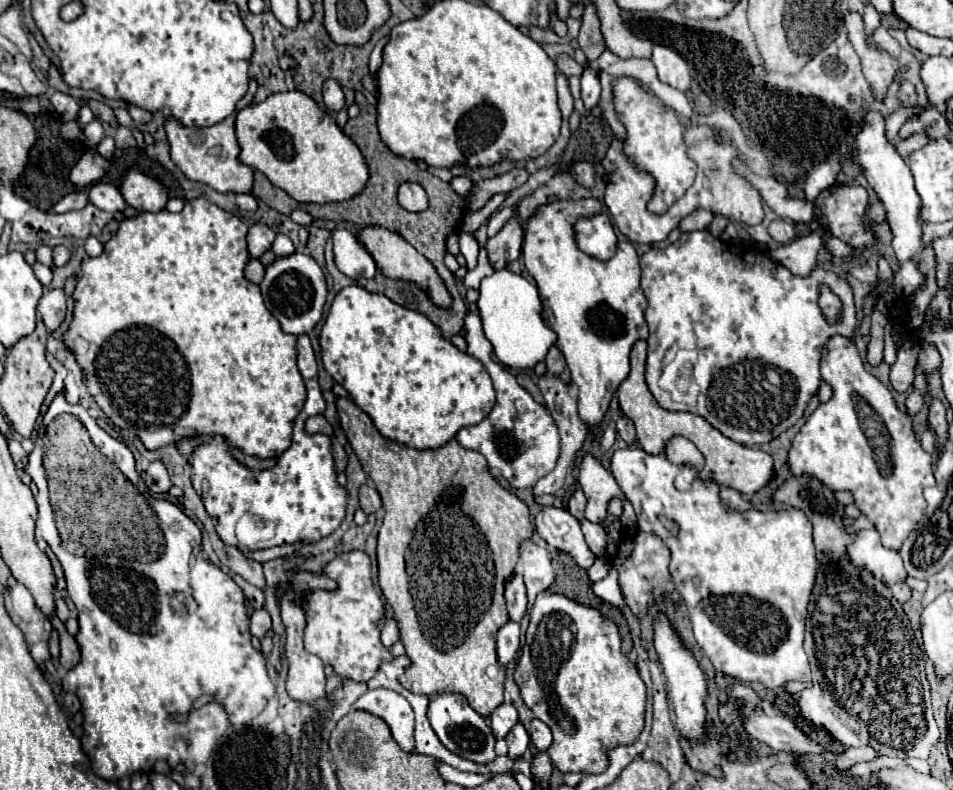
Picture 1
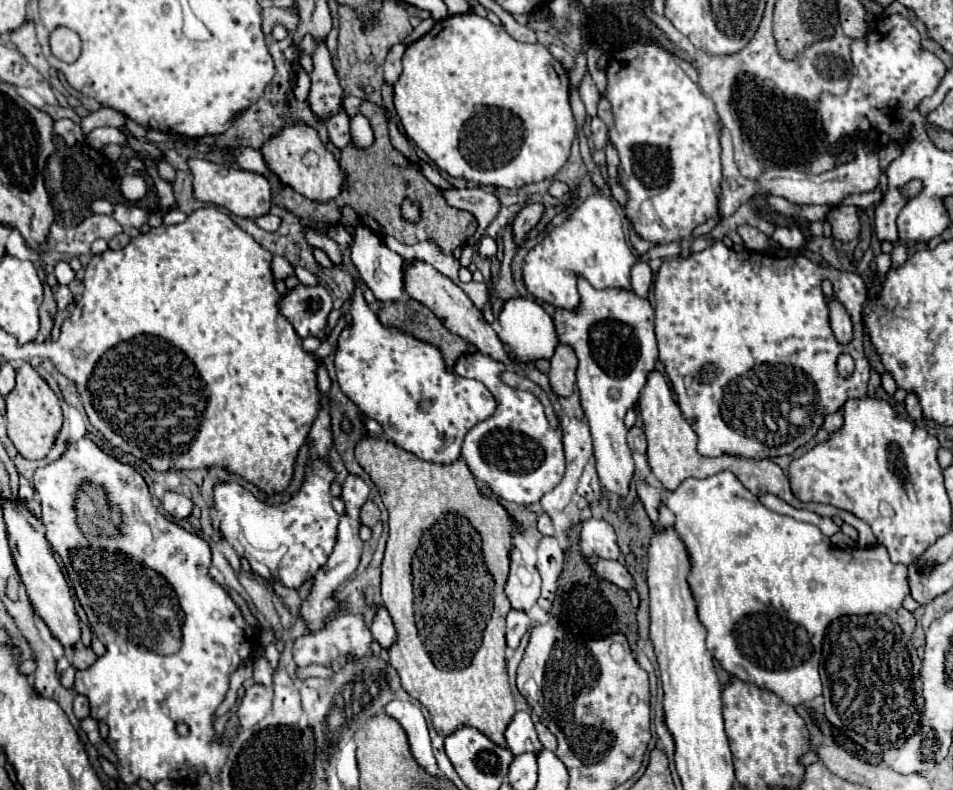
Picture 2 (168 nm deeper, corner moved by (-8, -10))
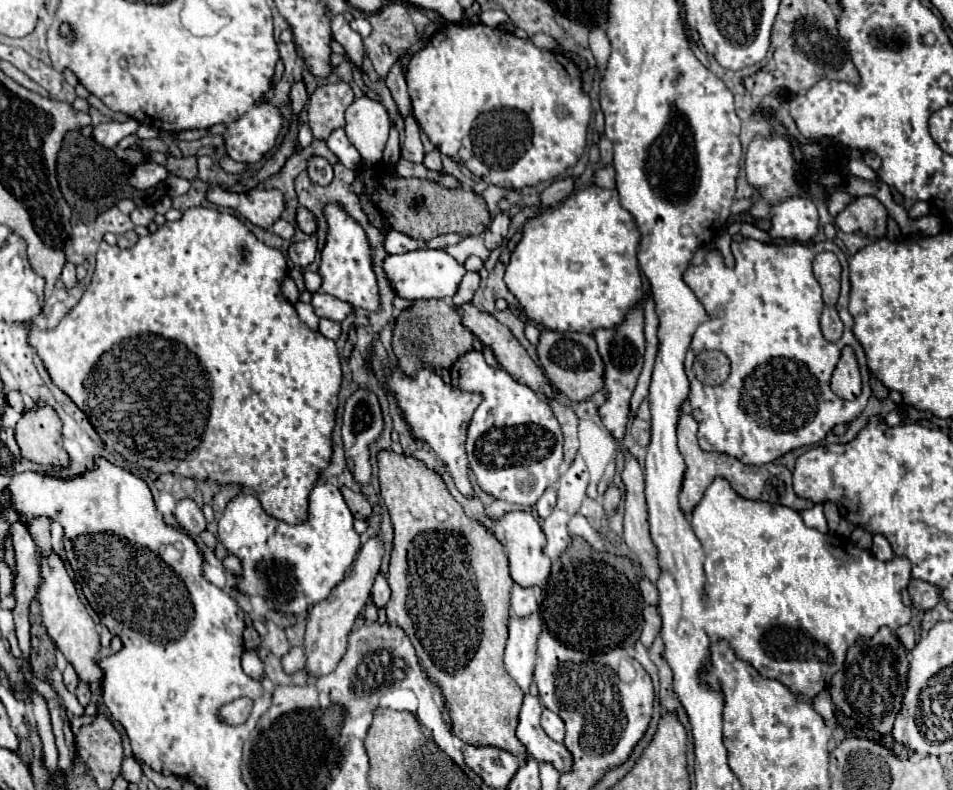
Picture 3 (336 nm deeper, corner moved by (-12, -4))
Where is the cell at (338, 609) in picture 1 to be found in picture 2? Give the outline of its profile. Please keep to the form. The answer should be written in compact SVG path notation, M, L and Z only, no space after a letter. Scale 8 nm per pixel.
M348 614L332 620L322 632L306 634L298 637L292 648L293 659L298 666L310 666L310 664L322 664L330 666L332 660L348 660L350 654L354 656L366 656L370 654L370 644L372 644L372 632L364 624L360 614Z

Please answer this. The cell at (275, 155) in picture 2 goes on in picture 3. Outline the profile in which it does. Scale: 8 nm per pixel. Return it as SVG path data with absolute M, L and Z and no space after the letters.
M312 156L308 158L308 176L314 184L320 184L320 186L328 186L332 182L332 164L322 158L322 156Z

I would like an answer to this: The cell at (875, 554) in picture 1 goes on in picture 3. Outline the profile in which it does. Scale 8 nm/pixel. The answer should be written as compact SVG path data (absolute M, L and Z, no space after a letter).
M714 478L714 482L708 486L702 500L692 510L692 528L698 536L698 540L702 542L702 548L706 554L706 564L704 564L706 592L704 594L708 600L708 620L710 620L710 624L704 626L706 634L710 636L712 642L726 640L738 658L742 658L744 662L750 662L750 666L754 666L758 670L758 674L762 674L764 678L772 678L772 680L782 682L794 694L794 698L798 698L798 702L812 702L812 698L818 692L822 692L822 688L824 690L828 688L832 674L844 666L846 648L852 646L858 636L870 638L878 632L880 626L902 626L910 620L910 608L906 608L902 604L902 598L900 598L900 592L908 586L908 582L912 578L908 558L892 556L892 560L882 562L870 550L858 548L858 546L856 546L856 554L852 554L850 550L846 552L844 542L840 542L840 548L838 548L838 540L832 542L834 538L830 534L822 534L816 528L808 528L802 522L800 512L790 510L788 506L782 506L782 504L778 504L778 508L776 508L776 504L770 504L770 502L746 500L730 486L730 482L726 482L726 478Z

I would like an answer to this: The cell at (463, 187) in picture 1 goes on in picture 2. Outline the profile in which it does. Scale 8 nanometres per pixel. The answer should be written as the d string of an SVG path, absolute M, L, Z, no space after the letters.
M418 162L418 168L420 168L420 172L434 184L434 186L440 186L440 188L450 188L450 184L438 174L438 170L436 168L432 168L428 162Z

